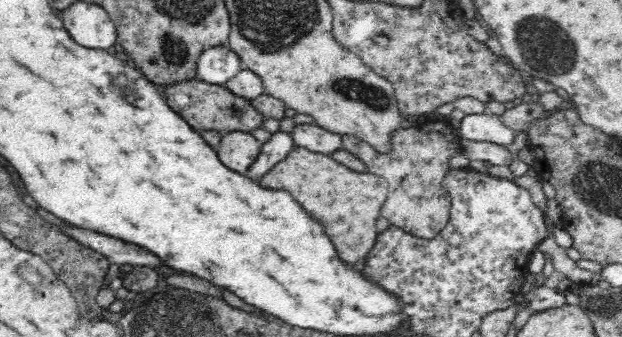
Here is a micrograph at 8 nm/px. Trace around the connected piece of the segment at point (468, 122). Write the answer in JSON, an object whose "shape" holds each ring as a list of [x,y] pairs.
{"shape":[[[490,113],[465,115],[458,126],[457,133],[464,139],[487,141],[503,146],[514,143],[517,134],[513,129],[506,127],[499,116]]]}

